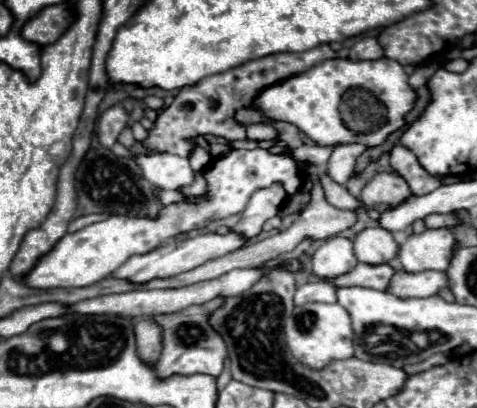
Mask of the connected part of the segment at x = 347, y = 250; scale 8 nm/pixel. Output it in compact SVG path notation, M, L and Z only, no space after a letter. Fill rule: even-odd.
M336 236L324 240L312 256L312 272L318 278L336 278L350 272L358 264L352 242L348 238Z

